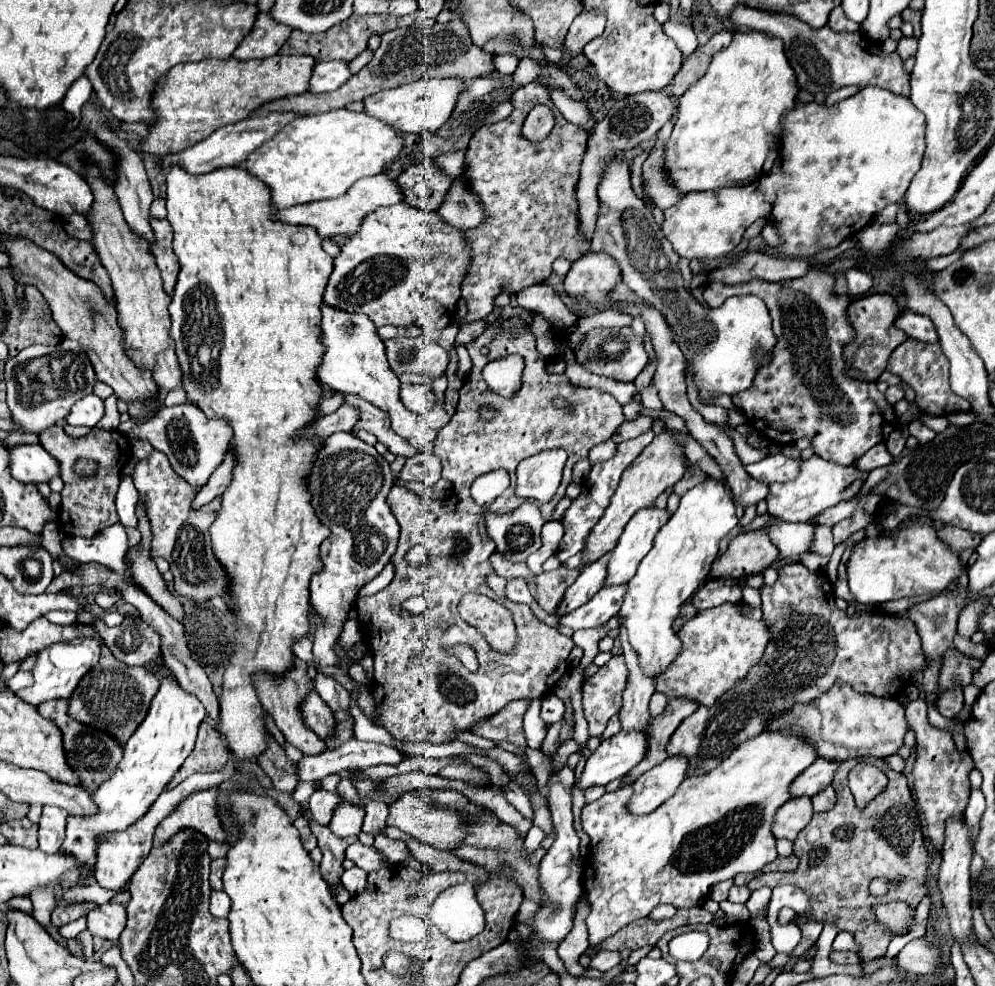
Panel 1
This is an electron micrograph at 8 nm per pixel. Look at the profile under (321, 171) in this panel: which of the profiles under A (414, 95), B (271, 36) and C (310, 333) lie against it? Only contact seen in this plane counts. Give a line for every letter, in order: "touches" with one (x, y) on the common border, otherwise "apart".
A: touches (384, 121)
B: apart
C: touches (264, 183)

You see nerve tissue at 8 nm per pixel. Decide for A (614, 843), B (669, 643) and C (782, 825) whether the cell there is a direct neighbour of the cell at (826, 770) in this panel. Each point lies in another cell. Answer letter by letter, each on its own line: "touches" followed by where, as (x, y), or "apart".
A: touches (800, 774)
B: apart
C: touches (801, 795)

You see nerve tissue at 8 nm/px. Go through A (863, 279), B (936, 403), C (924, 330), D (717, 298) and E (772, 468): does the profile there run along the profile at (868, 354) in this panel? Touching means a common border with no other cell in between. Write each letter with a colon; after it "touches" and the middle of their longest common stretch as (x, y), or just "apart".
A: touches (859, 296)
B: touches (892, 351)
C: touches (899, 327)
D: touches (846, 346)
E: apart

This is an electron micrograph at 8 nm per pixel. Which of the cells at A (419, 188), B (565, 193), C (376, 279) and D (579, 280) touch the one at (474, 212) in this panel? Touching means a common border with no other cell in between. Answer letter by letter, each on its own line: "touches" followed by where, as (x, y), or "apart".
A: touches (446, 194)
B: touches (479, 200)
C: touches (449, 223)
D: apart

